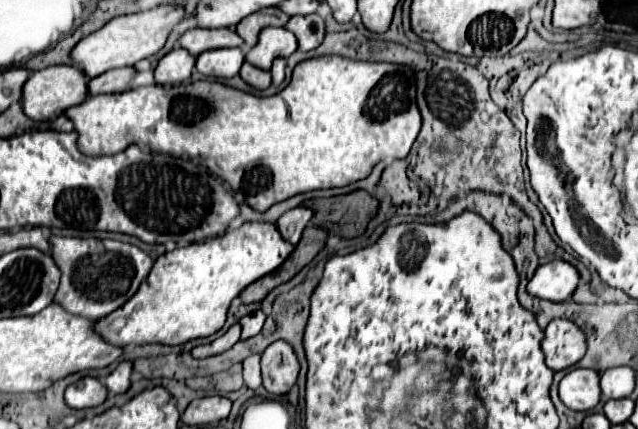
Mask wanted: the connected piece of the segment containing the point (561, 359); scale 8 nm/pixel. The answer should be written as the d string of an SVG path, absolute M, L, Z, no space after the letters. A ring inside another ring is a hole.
M555 319L545 329L543 353L547 359L547 367L553 371L561 371L573 367L587 349L585 333L567 319Z

